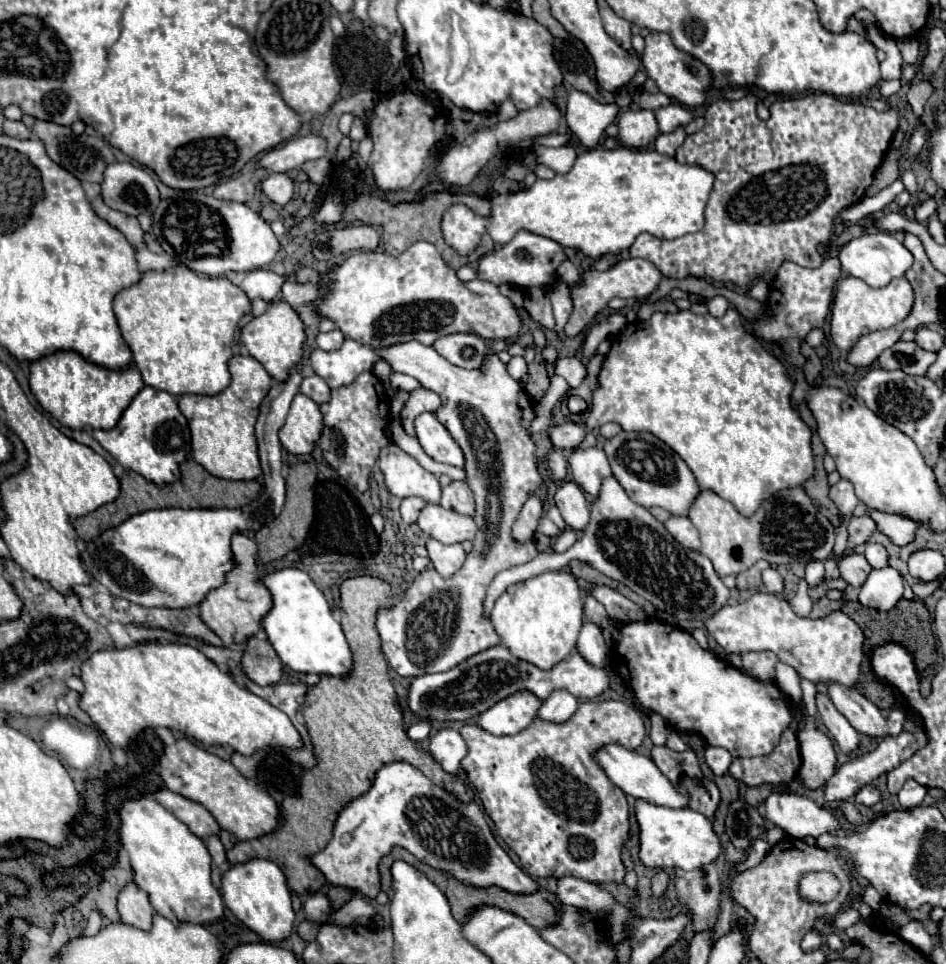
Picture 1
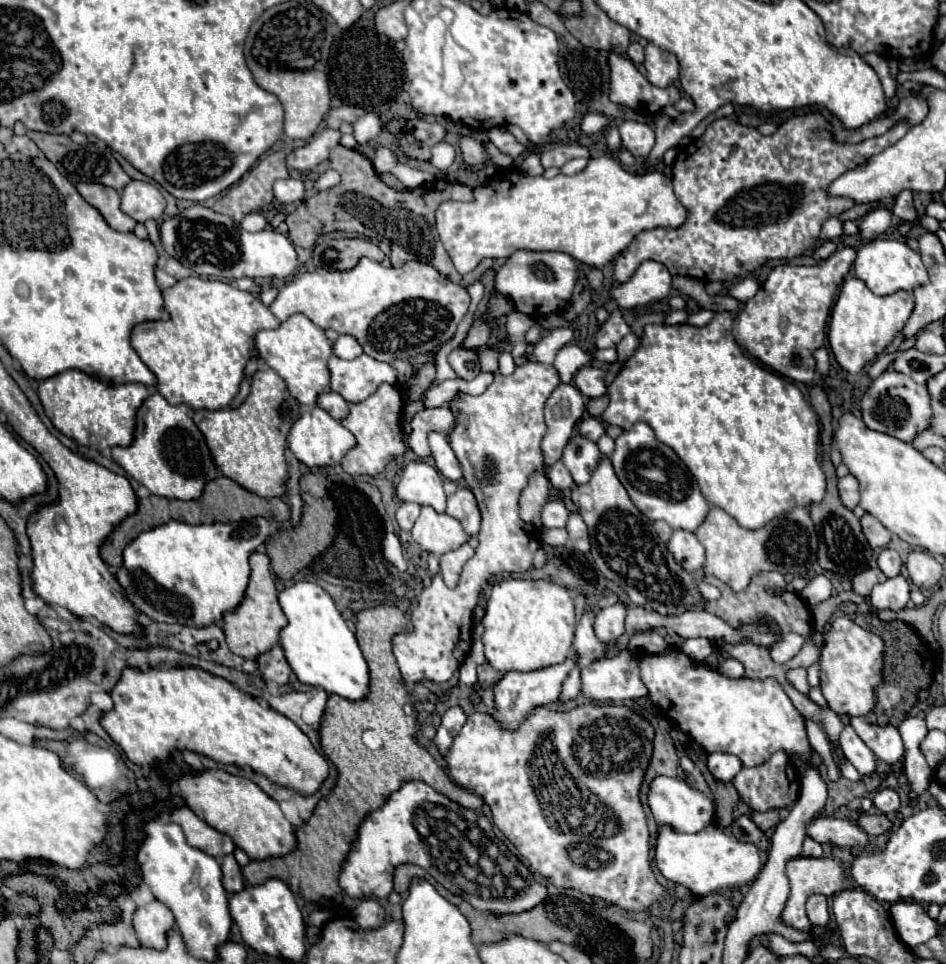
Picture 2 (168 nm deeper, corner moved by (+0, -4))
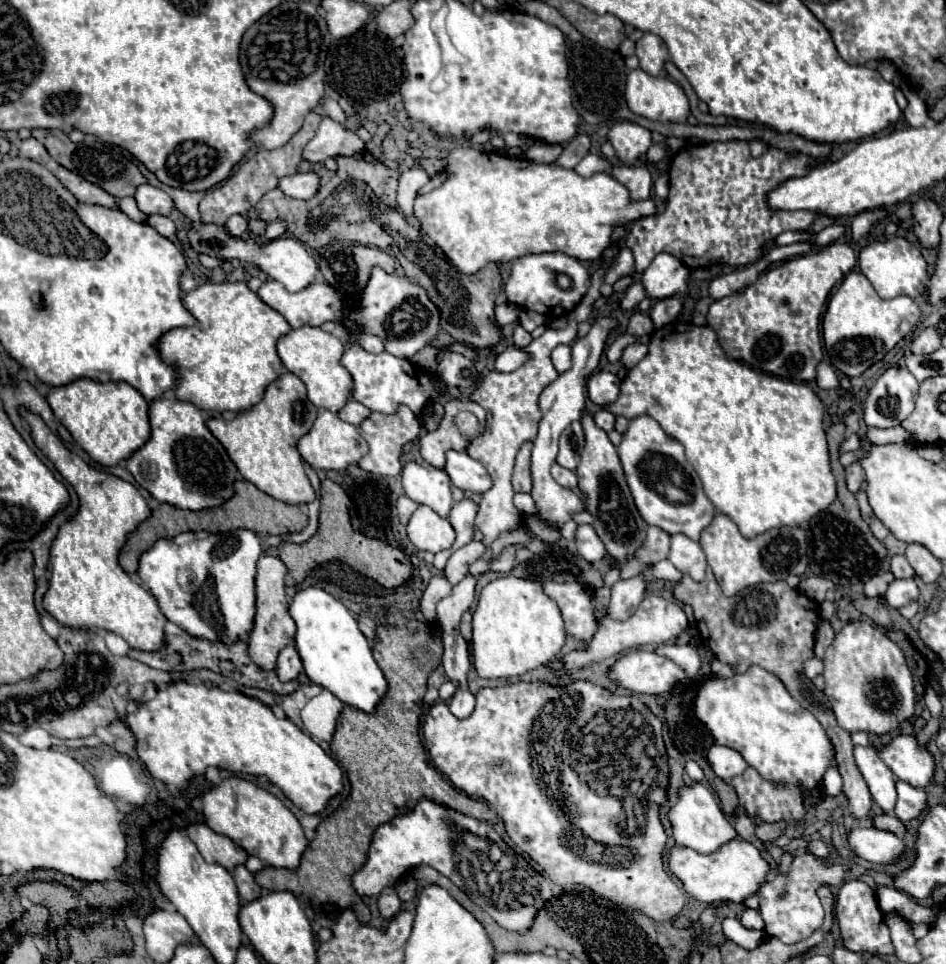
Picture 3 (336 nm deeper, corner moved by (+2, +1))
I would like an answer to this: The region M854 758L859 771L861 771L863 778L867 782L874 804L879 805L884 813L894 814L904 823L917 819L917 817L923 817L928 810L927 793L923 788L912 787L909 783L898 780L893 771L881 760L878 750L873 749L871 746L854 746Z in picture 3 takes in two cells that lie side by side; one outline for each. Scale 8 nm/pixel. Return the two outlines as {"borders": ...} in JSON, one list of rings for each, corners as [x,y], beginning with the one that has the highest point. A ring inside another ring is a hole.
{"borders":[[[[854,746],[854,758],[857,767],[867,782],[874,804],[884,813],[892,814],[897,804],[896,783],[898,778],[885,765],[873,747]]],[[[898,780],[896,783],[897,804],[895,805],[894,814],[901,822],[908,823],[917,817],[923,817],[928,810],[927,793],[923,788],[916,788]]]]}

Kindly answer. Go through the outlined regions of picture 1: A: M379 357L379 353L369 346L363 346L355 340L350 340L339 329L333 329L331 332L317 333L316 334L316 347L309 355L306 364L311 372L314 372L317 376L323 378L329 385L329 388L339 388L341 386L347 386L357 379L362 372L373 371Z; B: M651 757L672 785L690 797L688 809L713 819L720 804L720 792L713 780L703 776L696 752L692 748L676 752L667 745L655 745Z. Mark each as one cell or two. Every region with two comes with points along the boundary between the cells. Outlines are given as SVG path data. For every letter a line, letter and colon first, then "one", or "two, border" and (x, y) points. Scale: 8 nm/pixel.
A: two, border (346, 337), (336, 349), (326, 350), (318, 346), (316, 347)
B: one

